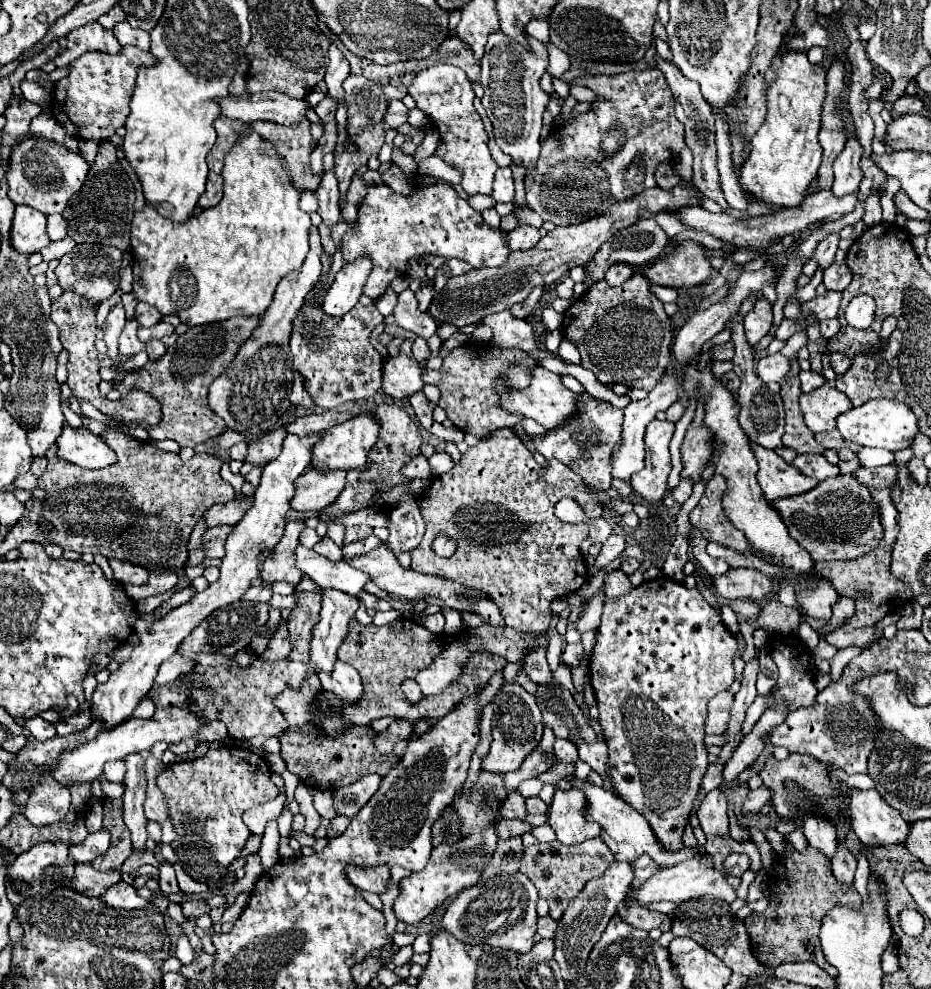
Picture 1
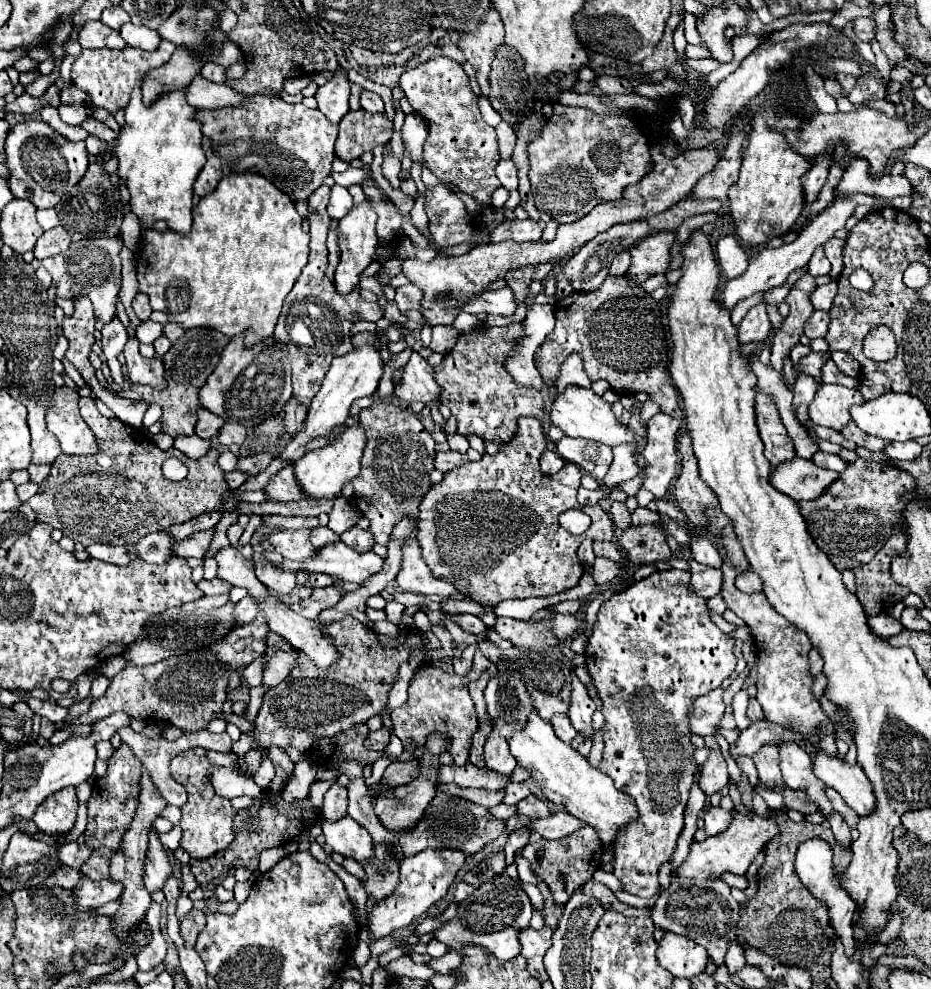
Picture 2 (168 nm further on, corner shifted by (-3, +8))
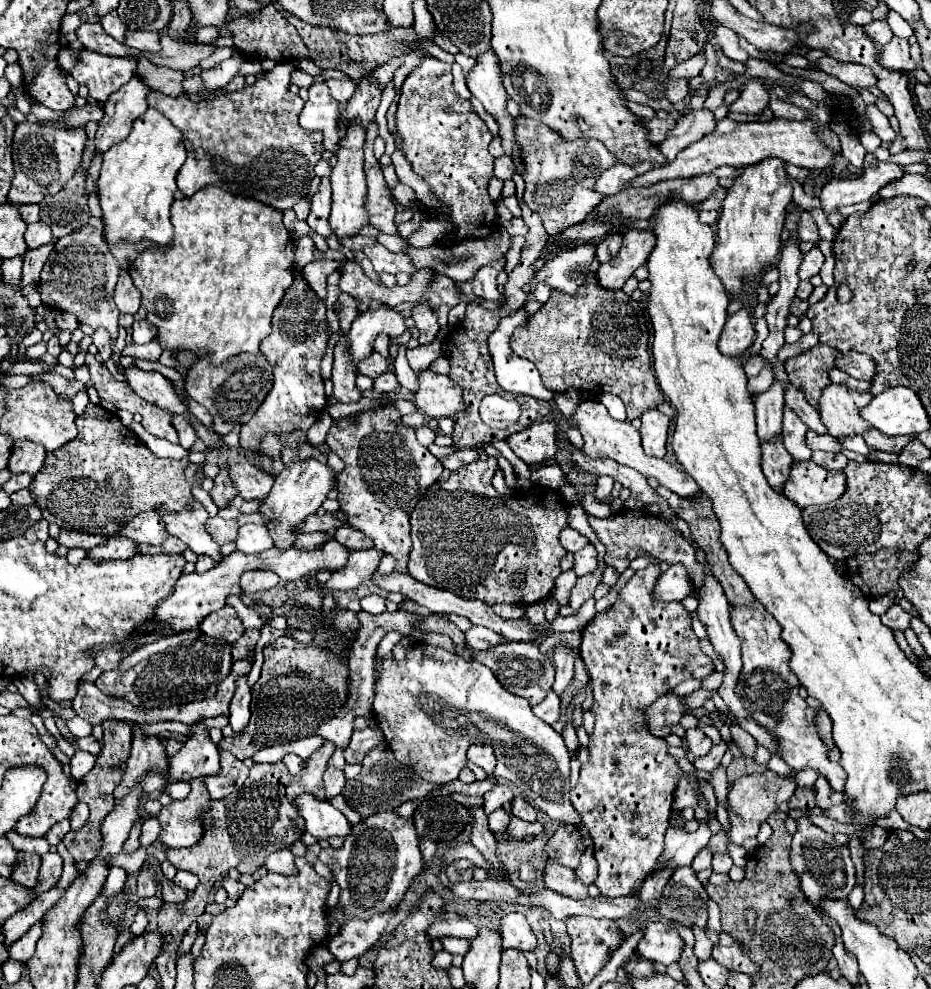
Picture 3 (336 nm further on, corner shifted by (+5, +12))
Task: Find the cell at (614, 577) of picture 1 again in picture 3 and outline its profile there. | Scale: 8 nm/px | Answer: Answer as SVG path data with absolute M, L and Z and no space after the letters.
M586 544L582 550L574 554L574 572L576 576L584 576L596 568L596 548L592 544Z

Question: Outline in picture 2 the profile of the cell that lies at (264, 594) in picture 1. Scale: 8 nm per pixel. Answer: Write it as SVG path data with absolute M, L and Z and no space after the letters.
M248 596L248 598L242 598L238 604L236 604L236 610L234 610L234 618L238 624L248 624L254 620L254 616L258 614L260 610L260 602L258 598L254 596Z

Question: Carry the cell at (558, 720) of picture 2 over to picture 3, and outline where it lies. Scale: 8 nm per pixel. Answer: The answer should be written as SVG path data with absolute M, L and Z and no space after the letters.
M548 692L544 702L532 708L546 724L554 724L560 718L560 698L554 692Z

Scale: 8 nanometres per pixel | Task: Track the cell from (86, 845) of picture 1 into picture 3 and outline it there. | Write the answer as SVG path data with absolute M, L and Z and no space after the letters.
M46 852L42 854L42 866L40 866L40 874L38 874L38 884L36 888L32 888L32 892L38 896L44 890L52 888L58 878L62 874L62 858L56 852Z

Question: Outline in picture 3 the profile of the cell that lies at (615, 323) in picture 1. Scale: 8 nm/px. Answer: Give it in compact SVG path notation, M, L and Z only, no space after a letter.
M598 260L592 262L588 276L582 288L576 290L576 294L564 294L560 290L552 290L548 302L542 304L534 316L530 316L524 324L520 324L514 330L510 338L510 348L538 368L542 382L548 390L566 392L568 388L576 388L576 390L584 390L586 394L606 394L606 392L616 394L622 398L626 406L628 420L634 420L640 418L646 410L658 408L662 402L666 402L664 394L660 392L660 386L656 384L656 376L650 364L646 318L640 302L630 300L630 296L624 294L622 290L600 288L598 280L594 278L596 268L598 268Z

